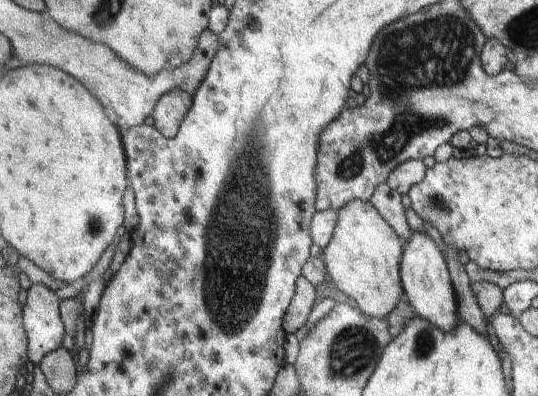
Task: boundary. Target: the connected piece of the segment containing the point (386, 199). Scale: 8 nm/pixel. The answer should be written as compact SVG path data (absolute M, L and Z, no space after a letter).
M385 183L375 189L371 202L403 238L403 242L409 241L414 230L405 218L405 206L401 204L401 193Z

